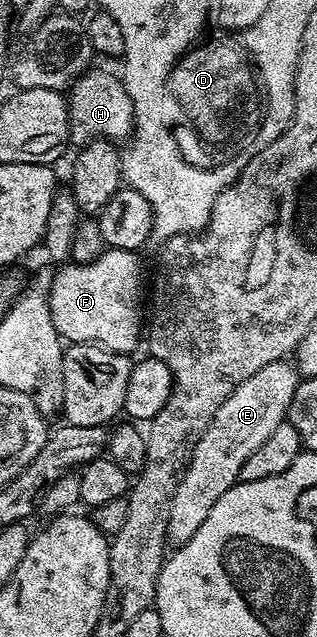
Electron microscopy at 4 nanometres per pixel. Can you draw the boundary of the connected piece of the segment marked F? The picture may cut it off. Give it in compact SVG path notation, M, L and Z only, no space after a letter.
M107 248L92 262L68 263L61 266L54 274L48 293L48 307L51 320L63 340L70 343L94 343L108 351L120 354L133 354L144 331L142 307L146 305L146 283L142 265L137 252Z

